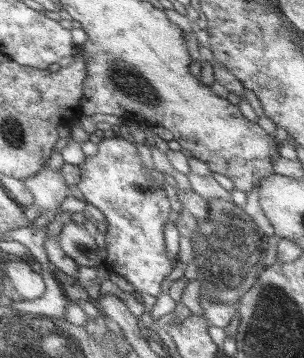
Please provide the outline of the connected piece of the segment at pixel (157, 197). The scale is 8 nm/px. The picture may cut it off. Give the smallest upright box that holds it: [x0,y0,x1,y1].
[77,137,173,299]

